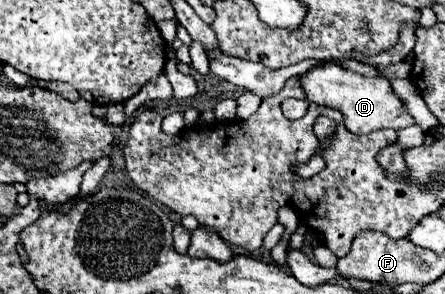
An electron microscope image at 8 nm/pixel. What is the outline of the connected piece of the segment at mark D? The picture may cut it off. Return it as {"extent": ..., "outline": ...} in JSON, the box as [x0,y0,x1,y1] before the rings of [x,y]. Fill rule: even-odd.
{"extent":[299,64,413,134],"outline":[[[319,64],[305,74],[299,74],[299,84],[305,92],[307,102],[321,104],[327,108],[337,108],[343,114],[345,128],[353,134],[371,134],[375,130],[391,128],[403,130],[413,124],[413,118],[403,110],[401,102],[395,98],[389,80],[385,78],[365,78],[351,70],[341,68],[339,64]]]}

